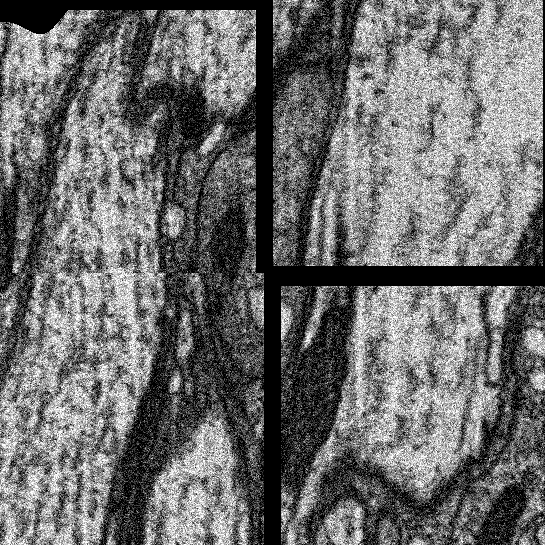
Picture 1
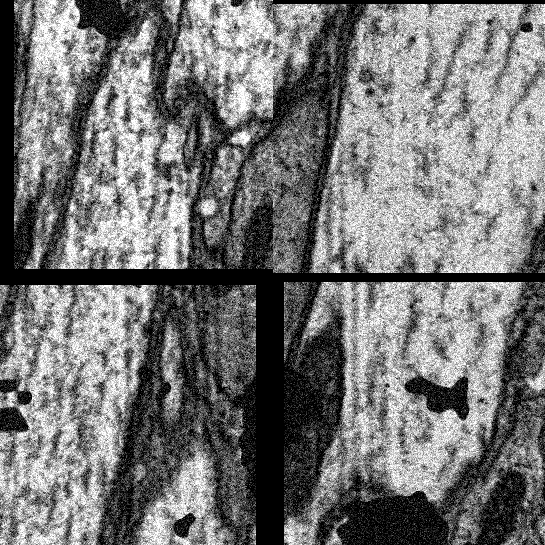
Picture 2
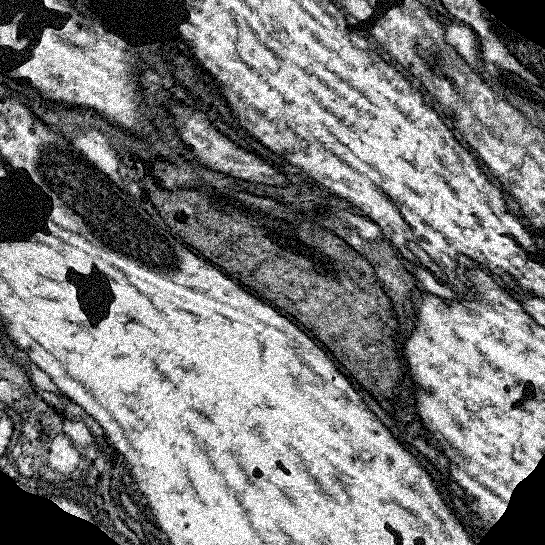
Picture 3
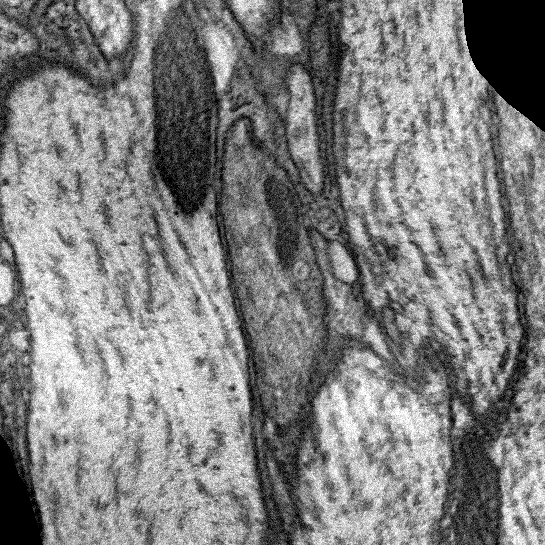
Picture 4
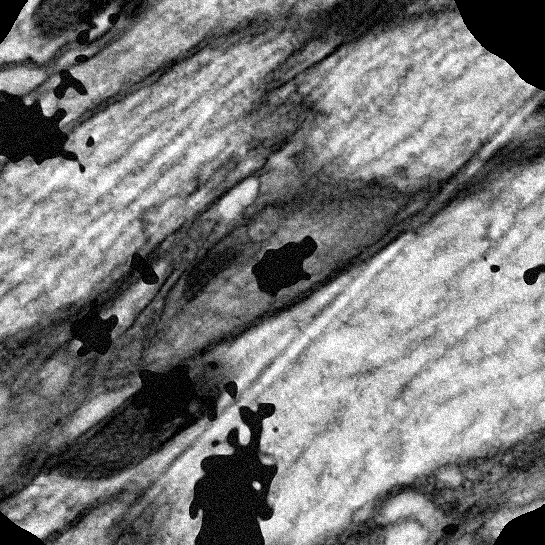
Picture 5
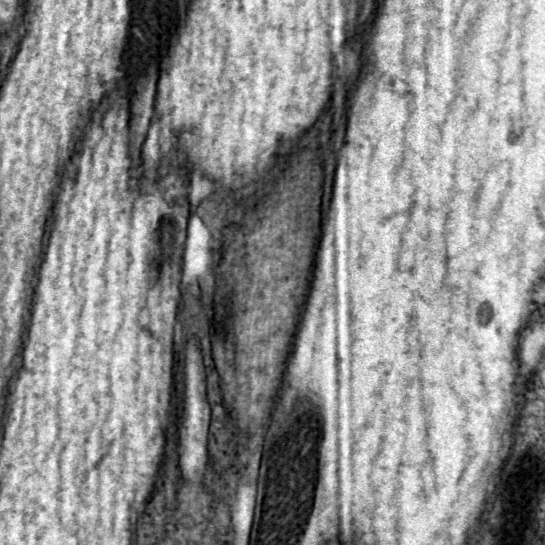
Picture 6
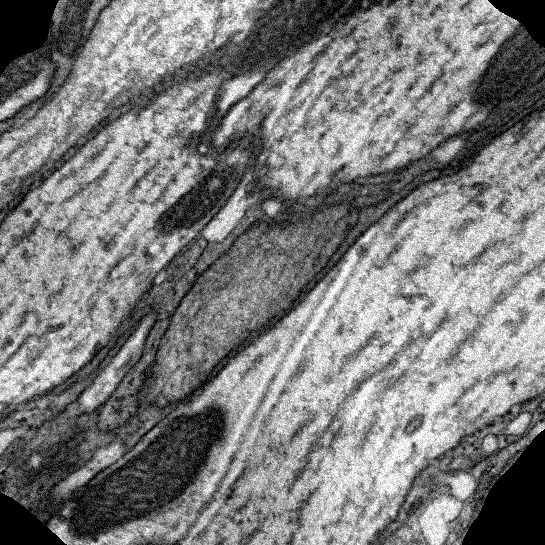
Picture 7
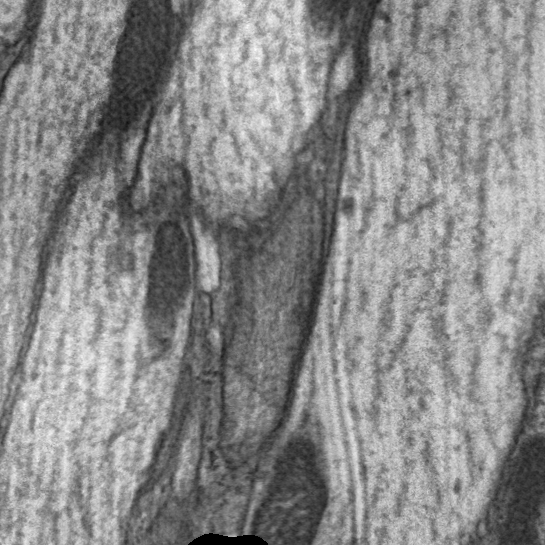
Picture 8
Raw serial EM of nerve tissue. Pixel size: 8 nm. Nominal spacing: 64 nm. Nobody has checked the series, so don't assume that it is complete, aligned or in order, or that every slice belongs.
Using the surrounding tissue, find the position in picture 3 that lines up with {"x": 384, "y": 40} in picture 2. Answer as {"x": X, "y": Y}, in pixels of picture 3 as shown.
{"x": 410, "y": 499}

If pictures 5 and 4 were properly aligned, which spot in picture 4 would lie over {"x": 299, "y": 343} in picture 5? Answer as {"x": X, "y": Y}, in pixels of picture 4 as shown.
{"x": 194, "y": 284}

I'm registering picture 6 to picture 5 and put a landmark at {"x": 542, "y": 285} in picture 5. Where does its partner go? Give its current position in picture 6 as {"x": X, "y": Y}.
{"x": 471, "y": 90}

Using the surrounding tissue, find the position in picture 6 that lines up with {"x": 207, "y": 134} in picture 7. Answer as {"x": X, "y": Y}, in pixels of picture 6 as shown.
{"x": 134, "y": 188}

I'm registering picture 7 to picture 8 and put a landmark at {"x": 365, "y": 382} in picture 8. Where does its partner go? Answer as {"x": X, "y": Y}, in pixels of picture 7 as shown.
{"x": 288, "y": 414}

